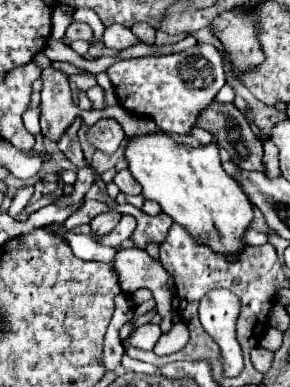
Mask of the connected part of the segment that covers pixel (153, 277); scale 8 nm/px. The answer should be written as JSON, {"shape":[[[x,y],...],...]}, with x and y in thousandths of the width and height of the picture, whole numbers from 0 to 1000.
{"shape":[[[417,641],[397,661],[390,687],[410,713],[410,739],[431,760],[452,760],[472,744],[514,744],[528,755],[541,806],[562,817],[555,853],[576,858],[590,848],[590,775],[610,760],[597,713],[555,687],[548,672],[528,672],[486,641]]]}

